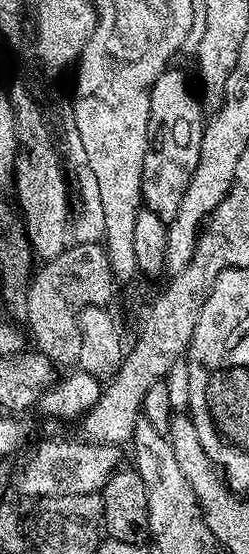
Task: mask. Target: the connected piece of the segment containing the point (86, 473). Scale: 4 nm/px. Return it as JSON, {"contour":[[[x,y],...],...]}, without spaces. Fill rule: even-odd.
{"contour":[[[60,439],[57,443],[42,444],[29,457],[24,472],[17,477],[17,489],[24,495],[44,495],[45,500],[103,492],[108,478],[121,466],[121,448],[110,443],[89,443],[77,439]]]}

